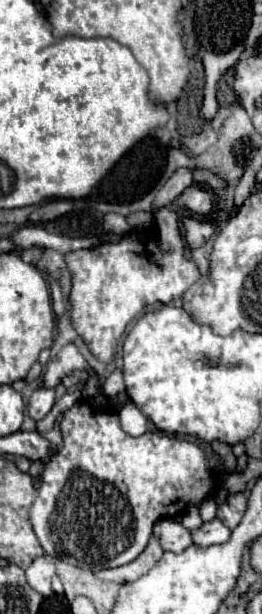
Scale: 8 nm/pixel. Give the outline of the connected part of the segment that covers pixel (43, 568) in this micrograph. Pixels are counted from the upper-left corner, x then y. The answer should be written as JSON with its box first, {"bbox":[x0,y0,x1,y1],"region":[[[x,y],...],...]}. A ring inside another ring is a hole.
{"bbox":[25,555,55,597],"region":[[[47,555],[45,557],[37,557],[25,573],[27,573],[29,585],[37,593],[41,593],[43,597],[51,595],[51,577],[55,575],[55,565]]]}

